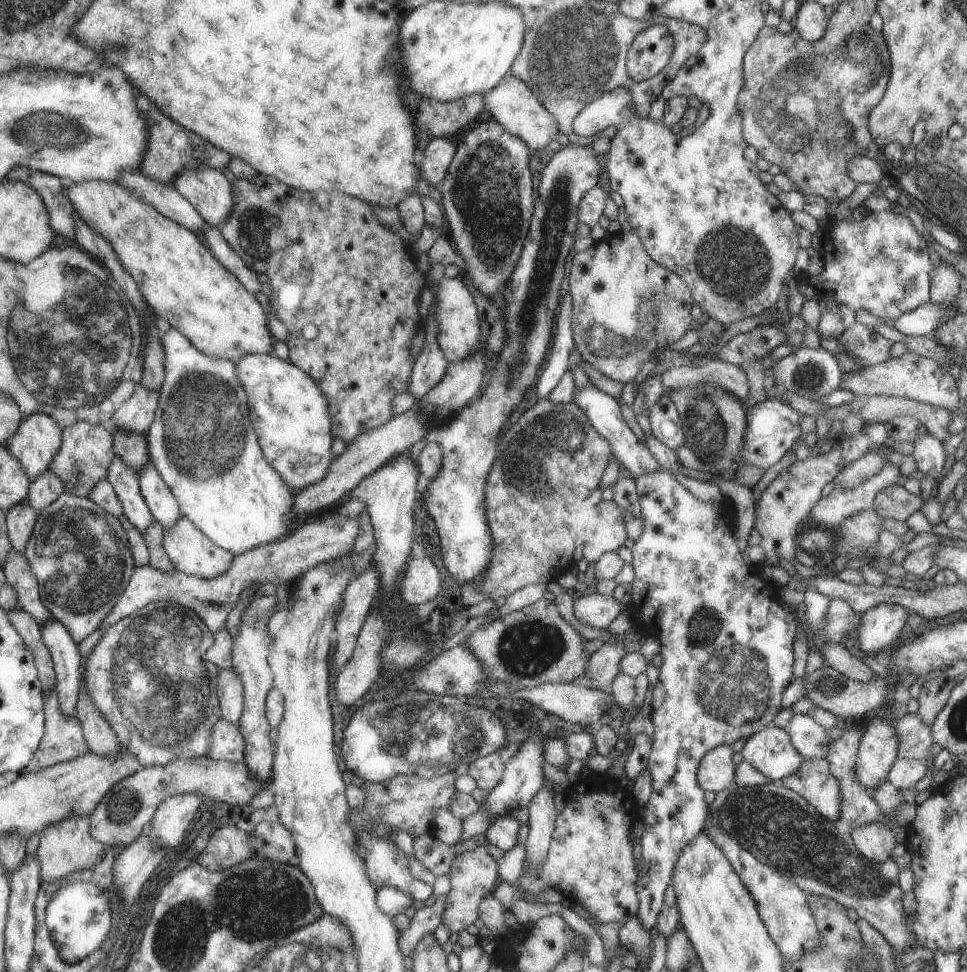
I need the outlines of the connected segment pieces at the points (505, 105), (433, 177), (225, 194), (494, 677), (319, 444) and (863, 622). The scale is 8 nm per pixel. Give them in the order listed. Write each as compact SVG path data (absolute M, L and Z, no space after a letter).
M505 76L491 90L483 92L483 102L487 106L485 110L487 116L501 124L507 132L526 141L534 150L545 148L549 141L558 134L554 116L547 112L546 107L535 96L534 91L515 76Z
M437 136L426 139L422 149L423 156L415 164L415 168L419 168L419 176L423 181L438 187L447 172L455 149L455 145L447 138Z
M183 170L171 184L209 226L219 229L229 218L234 197L231 184L219 170Z
M541 598L477 626L459 646L481 660L489 682L507 682L521 690L545 683L571 683L577 676L583 675L589 660L589 656L583 654L585 642L561 617L553 603Z
M246 354L235 363L241 388L247 388L251 400L251 424L255 424L258 444L263 444L267 464L275 468L289 488L301 491L323 480L330 470L331 433L330 410L326 397L314 380L298 365L270 354Z
M879 603L860 614L859 626L853 630L854 646L865 656L876 657L877 652L889 648L898 638L908 611L899 604Z

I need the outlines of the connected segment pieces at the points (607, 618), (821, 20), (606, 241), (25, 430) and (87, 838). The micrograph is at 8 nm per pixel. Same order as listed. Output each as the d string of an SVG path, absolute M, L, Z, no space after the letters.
M595 592L572 600L573 616L590 628L605 629L621 611L621 604L611 595L605 596Z
M799 2L791 22L793 35L803 38L806 42L815 42L826 32L827 22L827 14L817 2Z
M633 231L606 234L602 239L593 242L587 249L576 252L569 270L568 292L571 294L572 298L571 332L573 333L573 338L575 338L575 334L579 334L579 346L575 344L575 348L579 350L583 361L591 364L595 371L599 372L599 374L603 375L605 378L621 384L632 381L633 378L635 378L635 374L639 372L639 368L641 368L640 364L642 365L644 362L653 359L653 352L655 352L655 350L666 348L669 344L677 342L677 340L691 328L691 305L693 304L691 289L687 288L682 277L677 276L677 274L671 272L670 269L663 268L662 265L651 260L650 255L643 248L639 236Z
M31 414L23 418L17 434L7 443L33 481L50 469L55 454L62 447L62 440L62 428L53 416Z
M91 815L90 816L69 816L63 822L57 822L41 832L40 843L37 849L37 858L41 862L41 876L44 882L55 882L65 876L87 870L97 866L103 860L105 845L95 840L91 834Z

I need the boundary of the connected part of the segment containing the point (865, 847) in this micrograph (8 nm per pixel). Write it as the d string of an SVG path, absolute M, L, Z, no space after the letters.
M884 823L861 824L859 828L851 830L851 840L855 850L874 864L881 864L889 857L892 848L896 845L893 830Z

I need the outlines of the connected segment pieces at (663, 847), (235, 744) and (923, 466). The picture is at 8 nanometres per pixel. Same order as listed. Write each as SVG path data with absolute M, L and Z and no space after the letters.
M659 470L657 472L647 472L641 474L637 480L634 480L639 506L641 508L641 520L643 520L643 532L641 536L635 540L630 551L632 554L631 566L633 567L633 590L645 590L645 596L635 607L627 609L629 616L632 617L634 628L639 634L654 633L659 640L660 650L658 656L661 658L659 666L660 673L657 682L654 684L651 698L650 721L653 725L653 735L651 740L650 752L646 763L645 770L651 776L651 794L644 801L641 810L641 824L643 830L640 838L641 856L637 872L637 888L638 888L638 912L637 920L645 930L652 932L655 926L655 918L658 918L657 912L663 904L663 892L669 886L669 880L674 874L675 860L678 860L681 848L691 842L698 833L702 831L708 809L703 799L703 790L699 788L696 780L698 772L699 760L703 756L719 746L719 744L733 744L740 738L749 738L755 734L757 730L762 730L767 726L767 722L771 722L775 718L775 714L779 712L779 702L781 702L781 692L791 676L791 664L793 664L793 650L791 650L791 642L793 642L793 632L795 632L795 619L793 614L787 614L771 596L775 596L773 590L773 582L763 582L759 576L755 576L749 568L751 566L741 562L739 550L733 544L733 536L731 536L731 528L727 522L731 520L723 520L723 504L719 502L703 502L697 500L689 490L683 488L682 485L671 476L669 471Z
M220 718L214 724L205 757L216 761L238 763L243 760L243 748L245 748L245 741L241 736L238 724L231 724Z
M927 433L918 436L913 441L912 458L915 461L917 475L924 475L932 479L939 476L945 462L945 454L941 442Z

